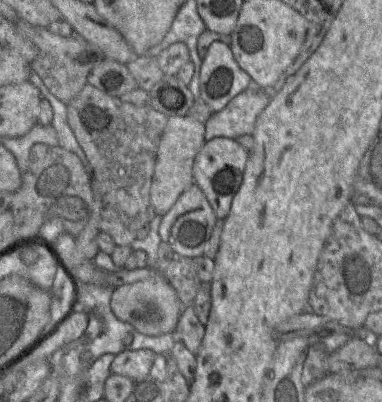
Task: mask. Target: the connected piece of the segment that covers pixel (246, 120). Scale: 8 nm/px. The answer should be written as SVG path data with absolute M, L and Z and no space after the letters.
M254 85L236 95L221 111L212 113L205 122L205 142L215 137L237 139L241 135L253 134L257 117L268 105L271 96L269 92Z

